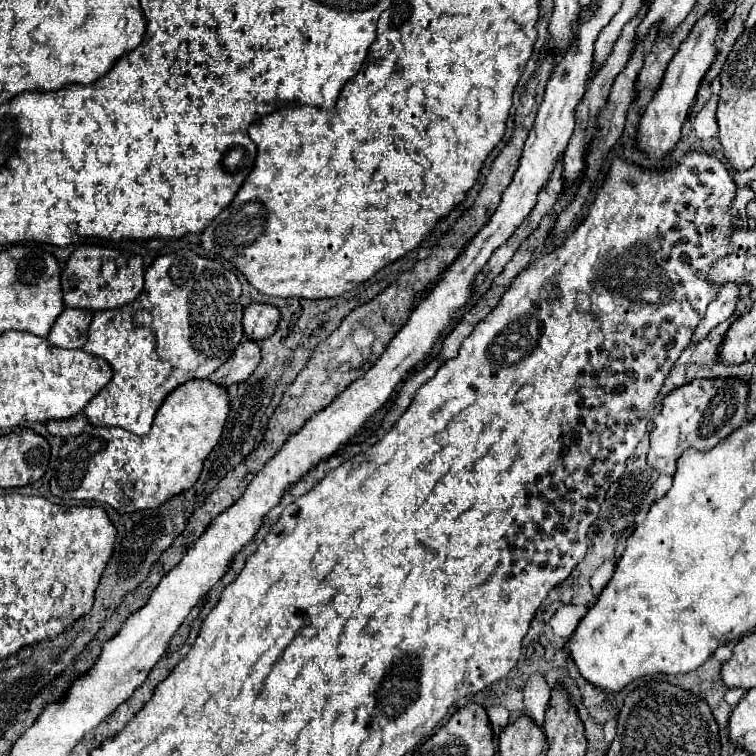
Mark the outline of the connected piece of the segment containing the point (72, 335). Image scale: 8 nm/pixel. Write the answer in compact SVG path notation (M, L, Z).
M66 307L52 325L48 341L62 349L80 349L86 343L92 317L94 311Z

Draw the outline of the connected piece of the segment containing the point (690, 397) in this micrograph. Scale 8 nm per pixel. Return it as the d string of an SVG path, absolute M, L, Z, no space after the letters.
M694 379L694 381L690 381L690 383L686 383L686 385L678 387L678 389L674 389L672 393L668 393L668 395L662 399L662 409L660 409L660 413L654 417L654 427L652 427L652 431L650 431L648 467L650 467L650 469L656 469L660 475L674 475L674 471L676 471L676 461L678 461L678 457L680 457L688 447L692 447L692 449L696 449L696 451L710 451L712 447L716 447L722 439L726 439L732 431L736 431L736 429L744 423L744 415L746 415L746 397L748 397L748 385L746 385L744 381L740 381L740 379Z

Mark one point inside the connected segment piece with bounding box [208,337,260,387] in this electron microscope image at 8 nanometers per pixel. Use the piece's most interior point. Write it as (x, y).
(246, 356)

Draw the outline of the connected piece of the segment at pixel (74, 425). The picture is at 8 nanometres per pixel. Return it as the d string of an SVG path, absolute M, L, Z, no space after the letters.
M78 413L78 415L74 415L72 419L64 419L64 421L52 419L52 421L48 421L46 427L48 427L48 431L50 431L52 435L70 439L70 437L80 435L80 431L84 431L86 425L88 425L88 417L86 417L84 413Z

